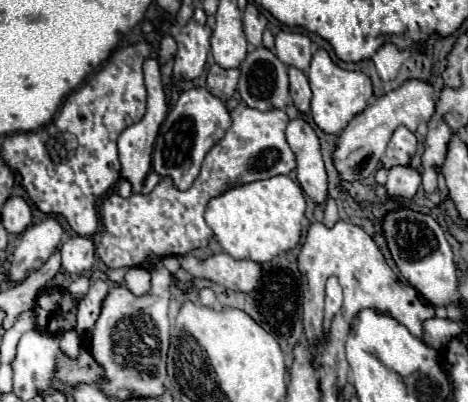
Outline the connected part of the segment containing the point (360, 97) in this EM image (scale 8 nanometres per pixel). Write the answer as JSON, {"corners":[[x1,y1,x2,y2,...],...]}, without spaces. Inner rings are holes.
{"corners":[[322,48,312,56,308,80,312,88,310,116,316,122,316,126,328,134,338,134,342,128,346,128,348,122,366,108,368,98,372,96,372,82,364,72,338,68,328,56,328,52]]}

